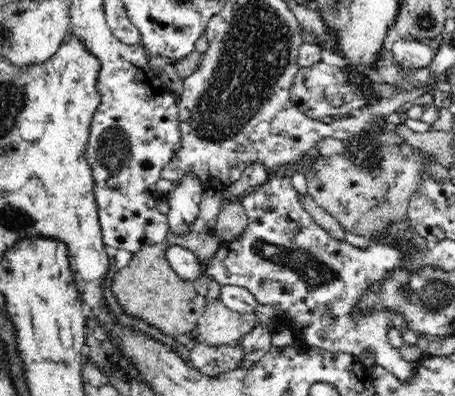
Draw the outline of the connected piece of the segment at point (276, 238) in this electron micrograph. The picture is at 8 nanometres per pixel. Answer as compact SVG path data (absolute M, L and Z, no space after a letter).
M280 173L270 175L261 186L252 187L239 199L247 215L248 224L244 232L237 238L222 242L217 252L200 260L199 256L189 249L179 245L168 248L165 257L169 260L175 273L184 280L194 282L202 277L212 277L221 287L237 286L247 288L258 302L274 307L280 316L276 317L277 326L288 330L301 344L310 347L329 350L330 352L345 352L358 356L362 348L367 348L375 354L378 367L388 369L400 380L410 380L415 375L416 364L400 358L398 350L388 343L389 314L372 314L362 322L355 322L351 316L354 302L360 298L364 286L376 282L384 272L396 264L402 264L406 257L402 257L390 246L370 244L366 247L350 244L346 240L334 238L326 228L319 226L312 216L306 212L294 190L290 178Z

